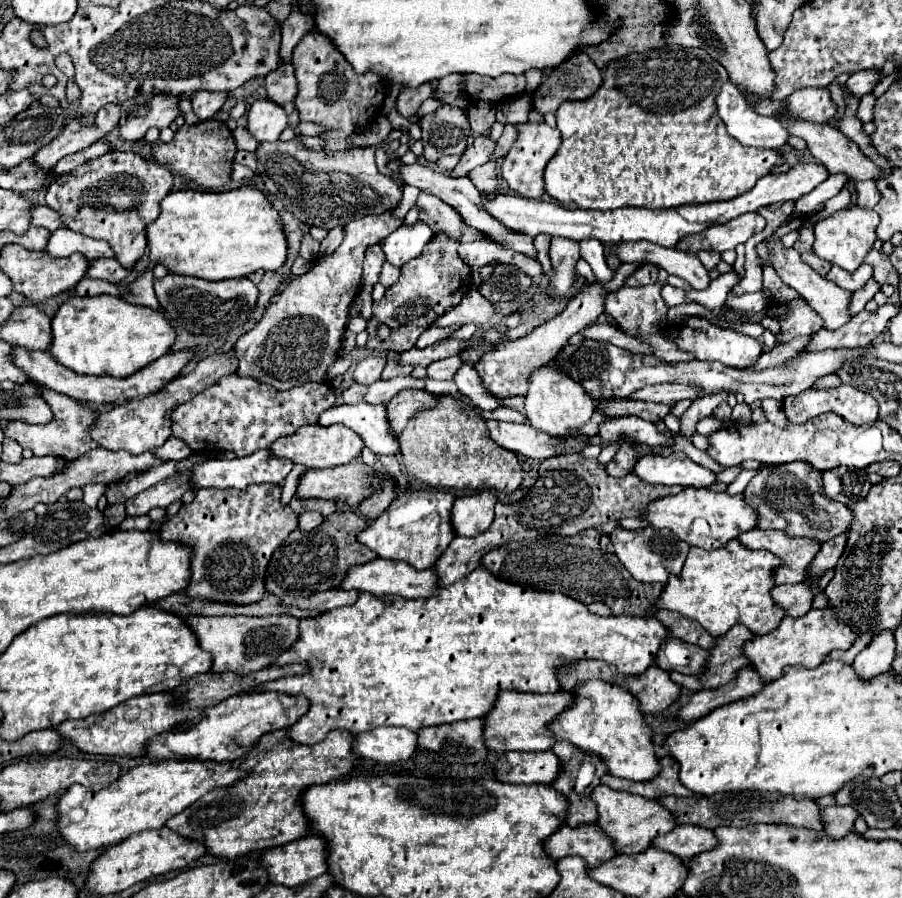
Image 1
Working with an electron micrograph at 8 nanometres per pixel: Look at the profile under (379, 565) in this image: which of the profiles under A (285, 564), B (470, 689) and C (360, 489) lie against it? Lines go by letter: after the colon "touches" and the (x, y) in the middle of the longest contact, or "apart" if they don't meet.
A: touches (353, 566)
B: touches (397, 596)
C: apart

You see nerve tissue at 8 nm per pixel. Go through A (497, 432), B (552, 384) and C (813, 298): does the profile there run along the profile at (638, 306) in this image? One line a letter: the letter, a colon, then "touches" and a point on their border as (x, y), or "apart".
A: apart
B: apart
C: apart

